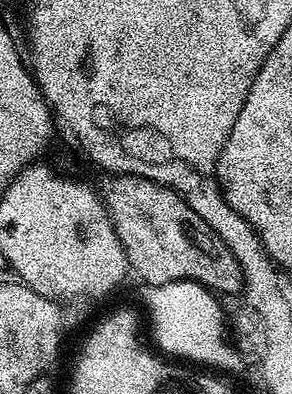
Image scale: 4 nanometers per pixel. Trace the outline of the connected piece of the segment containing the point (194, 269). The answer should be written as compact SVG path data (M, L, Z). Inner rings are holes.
M112 175L105 179L104 208L118 233L118 241L122 241L129 268L134 275L136 271L138 278L145 279L147 286L192 280L221 296L241 294L244 278L234 253L177 191L137 175Z

